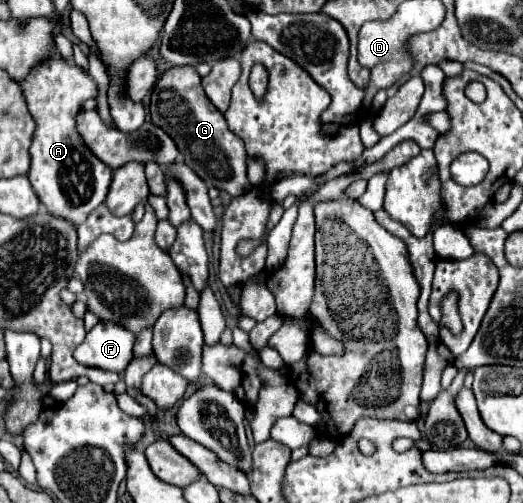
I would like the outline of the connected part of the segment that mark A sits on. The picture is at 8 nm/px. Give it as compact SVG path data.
M51 56L51 64L35 68L35 72L31 72L21 82L21 90L27 100L29 112L37 122L33 144L29 150L31 186L51 216L63 218L77 228L105 200L113 176L113 170L87 150L79 132L75 130L75 116L81 108L81 102L85 102L87 98L95 98L97 84L81 68L69 66L65 60Z

